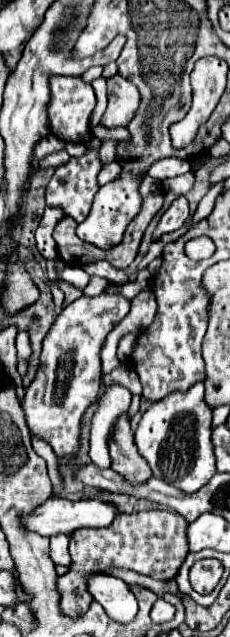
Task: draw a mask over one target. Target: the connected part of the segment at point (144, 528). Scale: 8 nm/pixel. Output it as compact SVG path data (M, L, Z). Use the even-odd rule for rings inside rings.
M147 510L135 514L121 514L109 528L81 528L71 534L69 554L71 566L67 574L57 578L57 592L61 596L59 608L69 618L79 618L93 602L91 592L87 590L87 580L93 574L101 574L109 568L127 568L155 580L171 580L175 578L179 566L189 554L187 540L187 520L177 512L163 510Z

